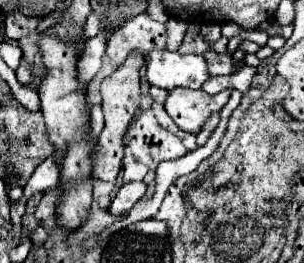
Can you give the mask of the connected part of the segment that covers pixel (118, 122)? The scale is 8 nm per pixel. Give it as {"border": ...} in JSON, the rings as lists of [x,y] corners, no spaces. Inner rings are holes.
{"border":[[[131,53],[109,77],[101,83],[101,97],[103,97],[103,113],[105,113],[105,127],[95,143],[93,151],[93,177],[101,181],[113,181],[117,179],[121,171],[121,159],[123,159],[123,135],[127,131],[127,125],[133,121],[139,103],[141,103],[141,91],[139,91],[139,73],[145,67],[145,57],[141,53]]]}

